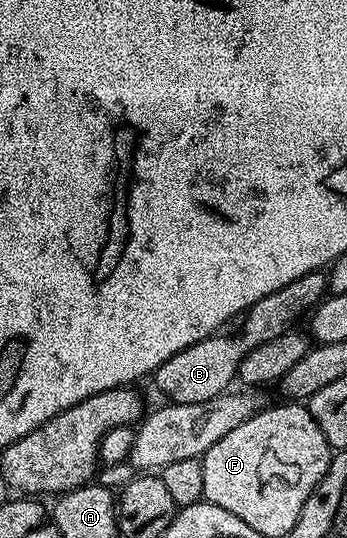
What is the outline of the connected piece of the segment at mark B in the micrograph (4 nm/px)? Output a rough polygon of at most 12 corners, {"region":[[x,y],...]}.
{"region":[[317,271],[246,311],[220,331],[166,359],[156,385],[177,405],[229,392],[242,359],[315,310]]}

